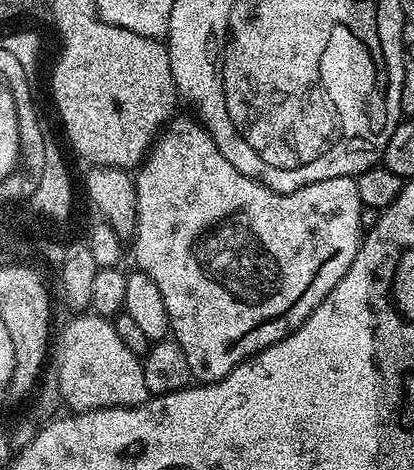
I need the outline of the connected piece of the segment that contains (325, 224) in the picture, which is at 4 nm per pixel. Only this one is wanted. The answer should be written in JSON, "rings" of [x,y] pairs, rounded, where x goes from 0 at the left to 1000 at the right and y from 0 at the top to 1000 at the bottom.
{"rings":[[[413,251],[399,264],[377,311],[367,313],[331,366],[324,391],[333,404],[329,419],[329,453],[333,455],[333,487],[324,494],[319,523],[324,523],[324,551],[331,574],[357,581],[367,598],[377,598],[386,626],[396,632],[396,657],[406,657],[411,702],[423,730],[444,743],[444,760],[454,760],[454,785],[464,785],[469,806],[481,817],[529,815],[570,777],[592,764],[606,764],[618,751],[647,743],[667,726],[696,717],[717,696],[734,691],[734,683],[812,615],[821,589],[841,581],[850,555],[860,555],[860,538],[874,519],[874,472],[870,453],[877,434],[862,400],[857,374],[792,377],[792,385],[763,385],[754,394],[734,394],[705,411],[676,411],[647,402],[616,381],[589,377],[570,351],[556,349],[551,334],[522,317],[522,300],[500,283],[498,272],[478,260],[476,251],[459,253]]]}

